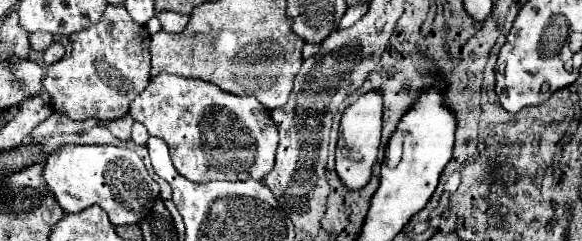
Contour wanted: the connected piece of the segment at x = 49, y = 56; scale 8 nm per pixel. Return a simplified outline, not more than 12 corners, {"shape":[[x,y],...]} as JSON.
{"shape":[[55,42],[43,52],[45,64],[63,58],[65,48]]}

